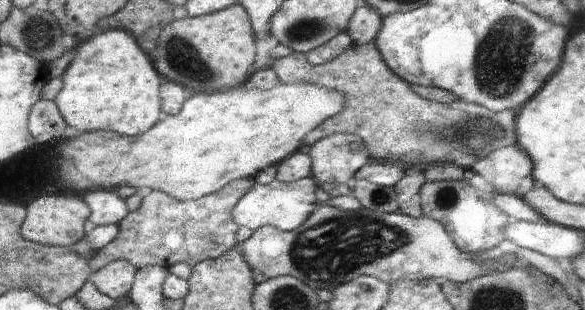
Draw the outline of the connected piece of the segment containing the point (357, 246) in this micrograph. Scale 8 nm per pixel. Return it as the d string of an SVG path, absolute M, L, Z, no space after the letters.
M320 204L315 212L311 212L311 216L296 230L287 232L266 225L253 231L253 234L238 246L243 250L243 256L248 261L249 267L261 272L265 278L290 275L307 284L315 292L327 290L332 293L333 288L357 280L361 276L371 276L391 285L395 284L397 280L425 281L435 279L451 280L453 283L467 283L477 276L515 268L537 272L537 268L521 258L513 260L511 266L503 266L499 262L503 262L505 255L499 256L499 258L479 260L478 254L459 252L459 248L455 248L455 244L447 236L442 224L424 215L423 218L411 218L411 216L405 216L399 212L381 214L381 212L371 212L371 210L343 211L324 204Z

